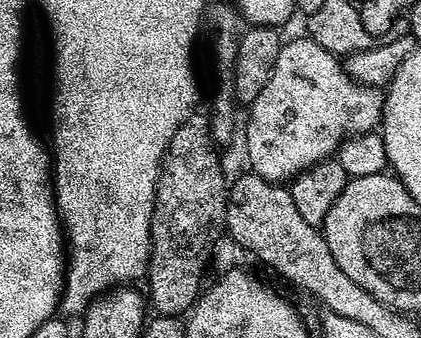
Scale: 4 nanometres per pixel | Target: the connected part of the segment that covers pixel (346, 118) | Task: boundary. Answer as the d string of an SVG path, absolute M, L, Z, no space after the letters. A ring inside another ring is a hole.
M274 68L269 77L273 84L259 90L259 98L247 108L249 121L243 124L250 169L264 180L292 181L298 173L332 157L346 137L372 133L381 123L385 97L380 88L365 88L353 81L349 84L349 108L345 108L345 96L337 92L337 112L329 108L329 112L317 112L317 120L313 120L309 116L309 88L301 88L297 68ZM293 92L305 92L305 112L293 112L293 104L285 104L285 100L293 100Z

